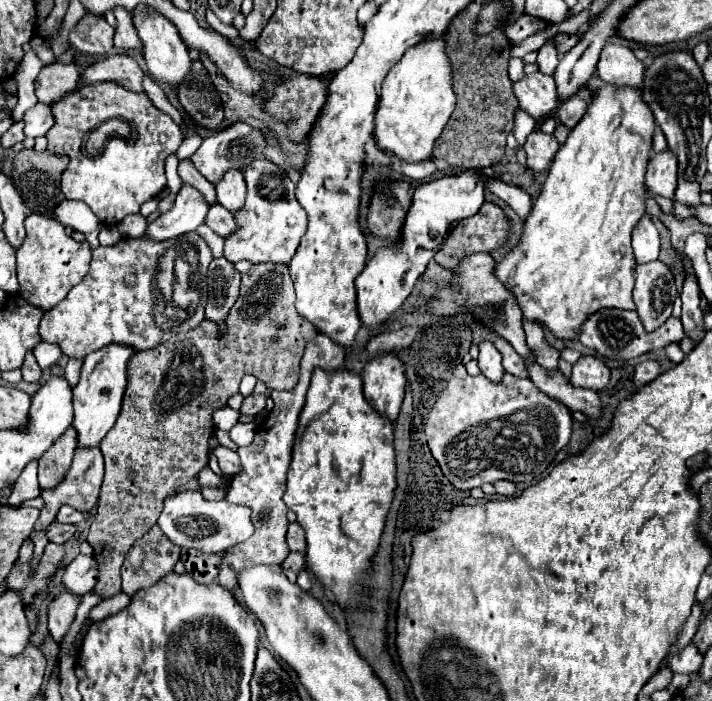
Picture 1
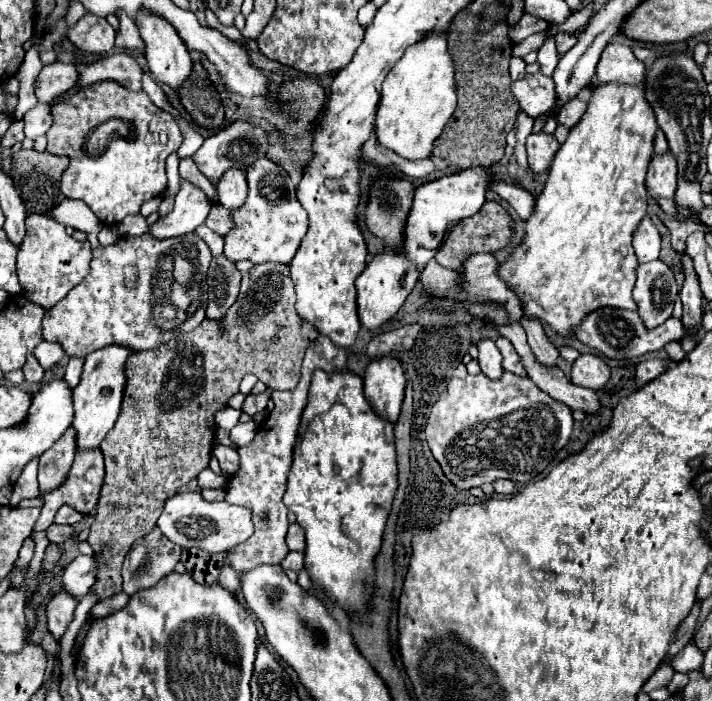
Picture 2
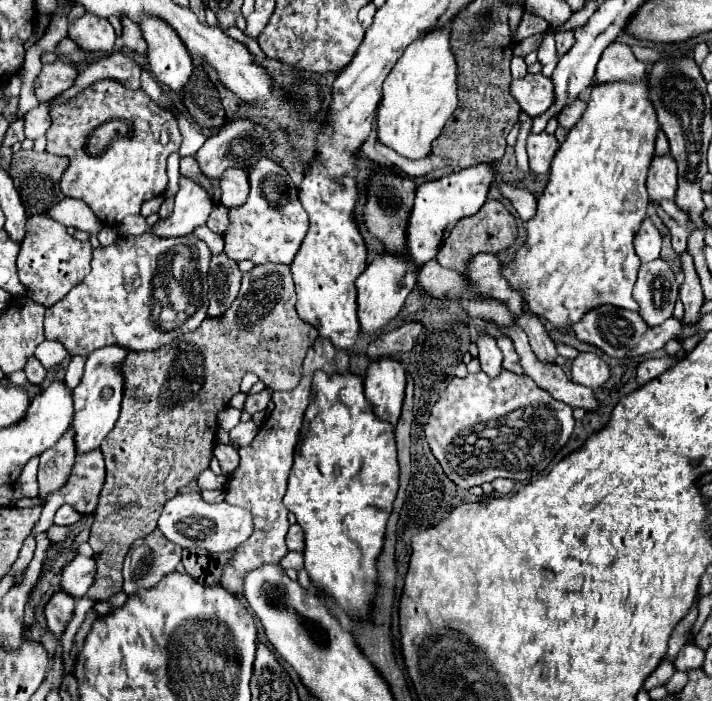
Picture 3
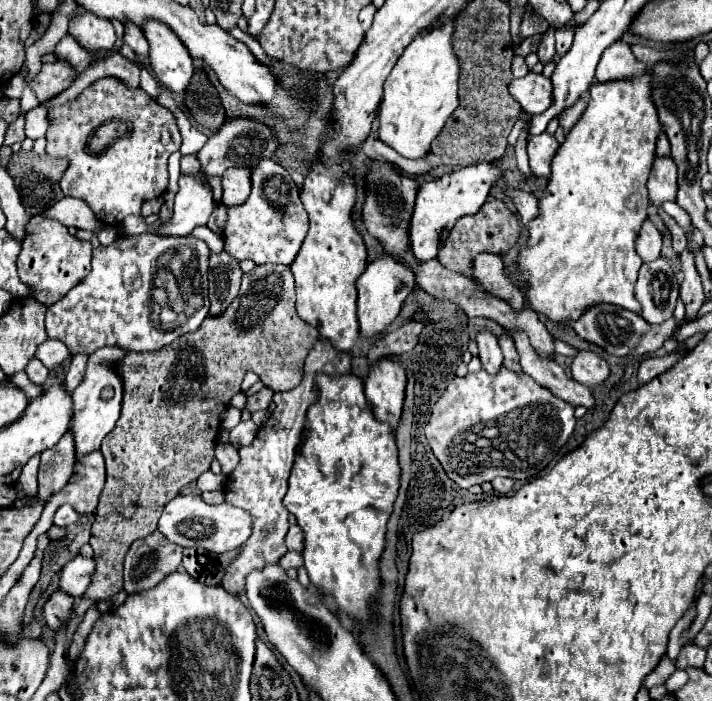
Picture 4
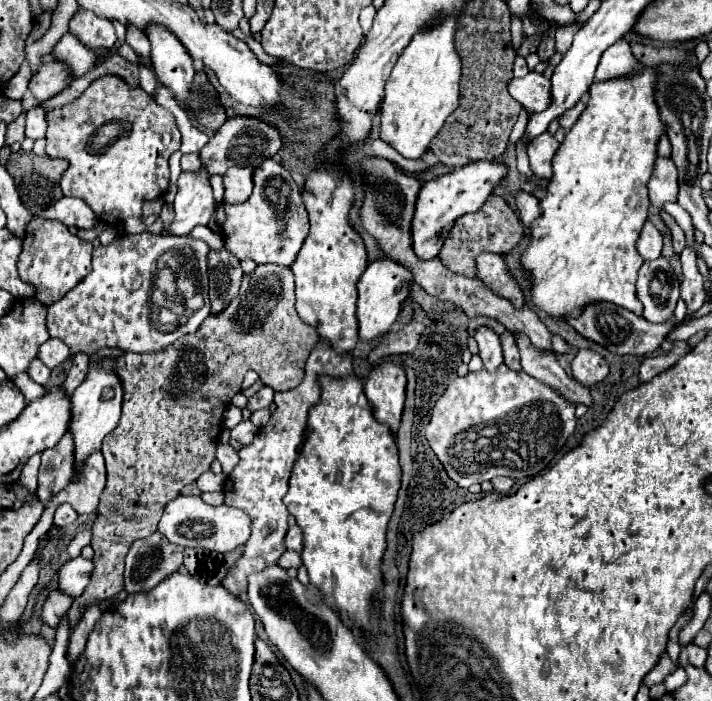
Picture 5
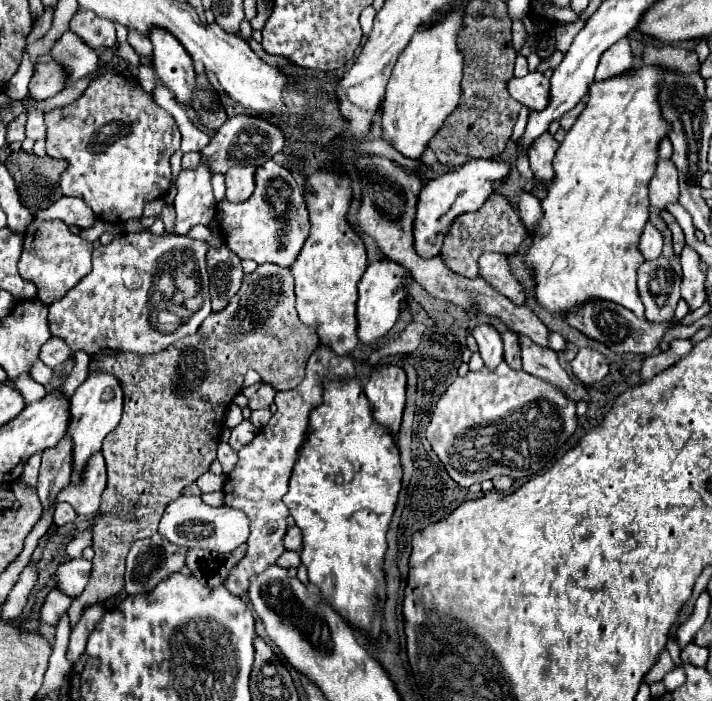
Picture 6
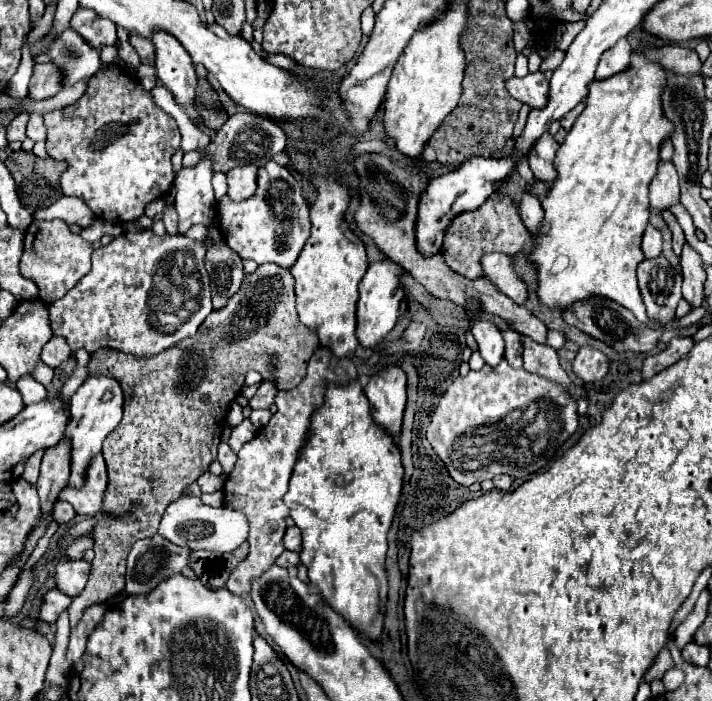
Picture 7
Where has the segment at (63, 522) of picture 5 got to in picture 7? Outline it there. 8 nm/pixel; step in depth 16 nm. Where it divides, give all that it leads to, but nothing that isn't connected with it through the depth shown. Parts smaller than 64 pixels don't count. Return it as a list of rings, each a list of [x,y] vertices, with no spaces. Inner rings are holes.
[[[56,502],[56,506],[54,506],[54,520],[56,520],[60,526],[72,522],[74,518],[76,518],[76,512],[74,512],[72,504],[68,504],[68,502]]]

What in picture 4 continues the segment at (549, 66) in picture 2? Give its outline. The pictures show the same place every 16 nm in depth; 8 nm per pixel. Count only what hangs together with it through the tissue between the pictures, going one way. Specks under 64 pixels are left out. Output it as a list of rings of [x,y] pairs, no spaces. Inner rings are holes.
[[[548,30],[548,32],[544,34],[540,46],[538,46],[538,60],[544,64],[542,74],[546,74],[548,78],[552,76],[552,72],[554,72],[554,68],[556,68],[554,56],[556,56],[556,48],[554,48],[554,30]]]

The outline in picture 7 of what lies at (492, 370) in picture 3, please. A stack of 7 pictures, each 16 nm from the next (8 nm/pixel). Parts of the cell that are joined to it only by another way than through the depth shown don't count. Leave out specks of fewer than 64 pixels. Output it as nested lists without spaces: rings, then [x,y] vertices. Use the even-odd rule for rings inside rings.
[[[476,322],[472,326],[472,336],[478,342],[478,348],[486,366],[496,368],[496,364],[500,364],[504,354],[504,340],[500,330],[492,322]]]

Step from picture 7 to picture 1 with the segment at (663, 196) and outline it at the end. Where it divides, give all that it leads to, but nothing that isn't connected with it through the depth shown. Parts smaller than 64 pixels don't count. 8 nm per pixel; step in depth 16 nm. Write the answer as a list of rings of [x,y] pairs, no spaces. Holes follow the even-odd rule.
[[[664,150],[660,154],[650,156],[646,172],[646,186],[650,194],[674,198],[676,178],[678,178],[678,164],[672,150]]]

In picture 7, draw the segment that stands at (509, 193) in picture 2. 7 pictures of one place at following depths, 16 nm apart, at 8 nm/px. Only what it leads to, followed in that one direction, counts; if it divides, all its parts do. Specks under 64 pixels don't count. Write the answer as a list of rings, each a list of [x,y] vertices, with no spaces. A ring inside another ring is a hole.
[[[522,194],[522,200],[518,202],[518,208],[520,208],[520,216],[522,216],[522,222],[524,222],[524,226],[532,232],[532,234],[536,234],[538,232],[538,228],[540,228],[540,220],[544,218],[544,212],[542,212],[542,206],[540,206],[540,200],[534,196],[530,196],[530,194]]]

